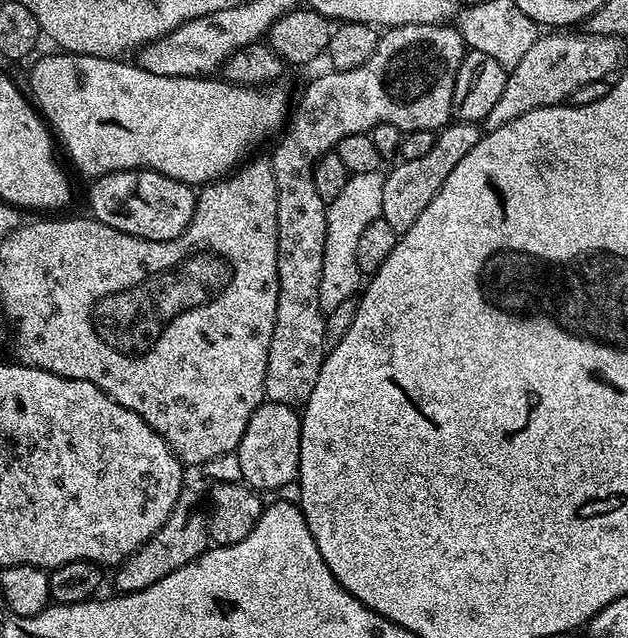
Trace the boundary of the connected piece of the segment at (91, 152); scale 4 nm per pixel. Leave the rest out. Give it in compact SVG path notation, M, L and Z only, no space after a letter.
M71 53L55 54L44 55L33 65L32 72L28 75L28 83L32 86L30 95L49 128L58 136L59 142L60 139L64 142L64 147L68 150L69 157L76 162L77 169L84 175L92 175L91 177L107 175L110 171L147 169L162 173L166 177L174 177L174 181L182 181L189 185L213 183L215 179L222 179L225 175L237 170L253 154L252 146L262 142L263 139L270 138L272 134L275 136L285 126L290 115L288 95L280 88L280 85L243 87L237 83L227 82L220 77L197 77L194 75L190 77L158 77L158 73L150 73L146 69L137 67L135 62L121 61L116 57L74 55Z

